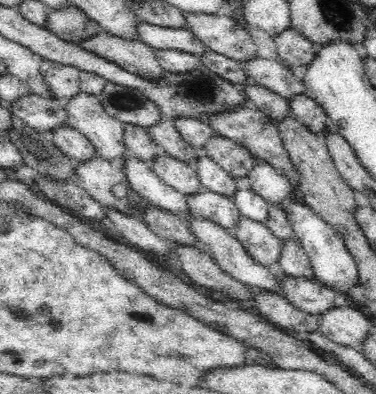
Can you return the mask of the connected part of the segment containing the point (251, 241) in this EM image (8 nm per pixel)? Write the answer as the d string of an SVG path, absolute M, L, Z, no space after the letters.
M240 215L235 225L235 236L247 255L257 263L269 267L282 253L283 241L273 235L265 223L259 223Z

